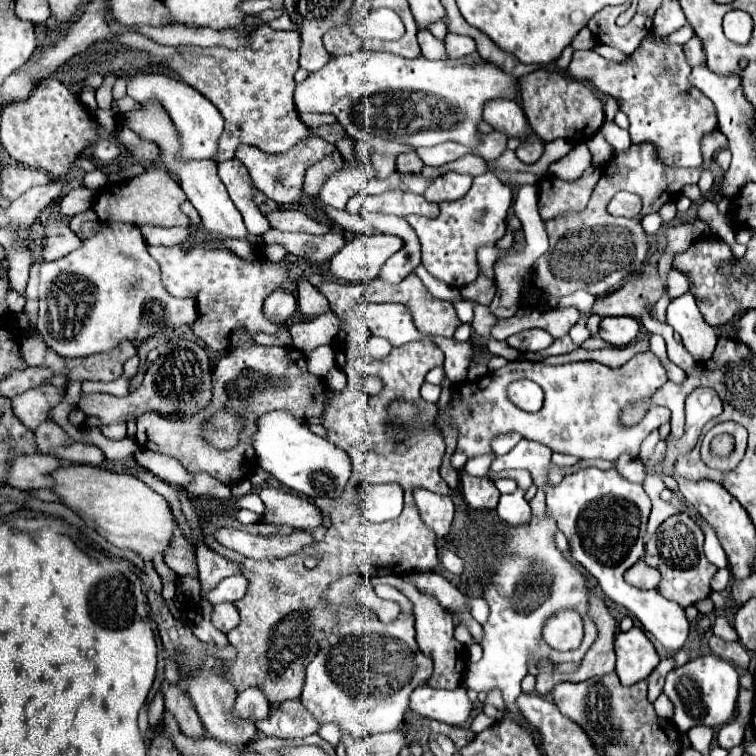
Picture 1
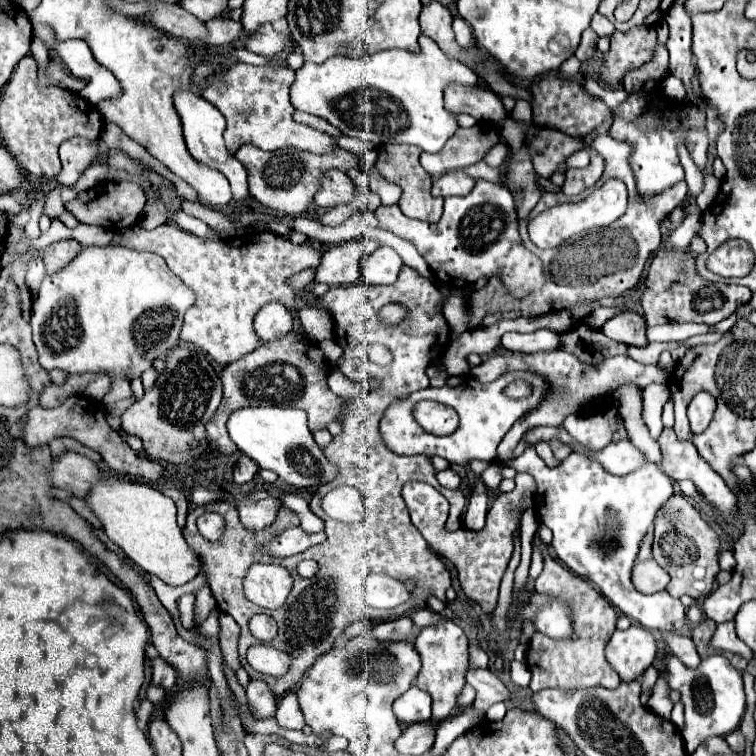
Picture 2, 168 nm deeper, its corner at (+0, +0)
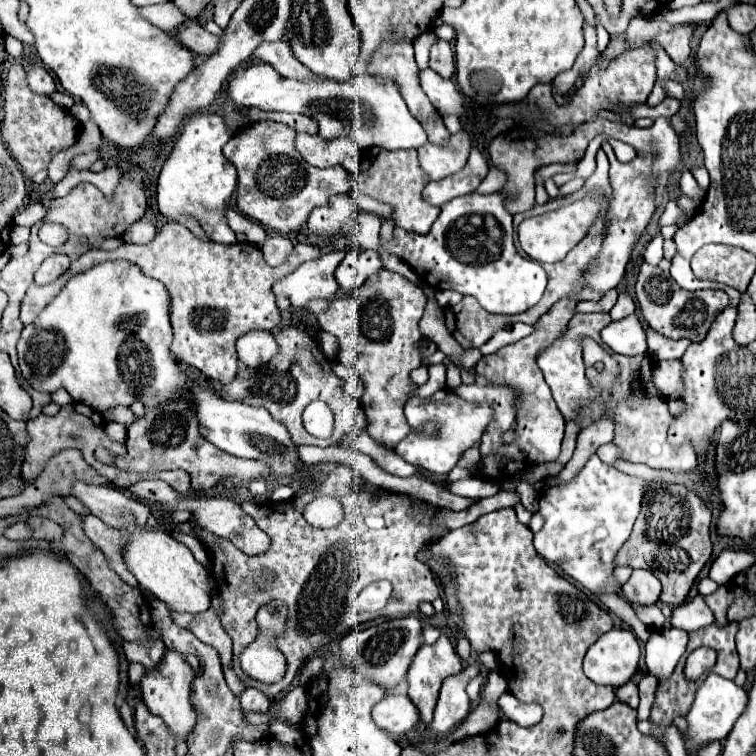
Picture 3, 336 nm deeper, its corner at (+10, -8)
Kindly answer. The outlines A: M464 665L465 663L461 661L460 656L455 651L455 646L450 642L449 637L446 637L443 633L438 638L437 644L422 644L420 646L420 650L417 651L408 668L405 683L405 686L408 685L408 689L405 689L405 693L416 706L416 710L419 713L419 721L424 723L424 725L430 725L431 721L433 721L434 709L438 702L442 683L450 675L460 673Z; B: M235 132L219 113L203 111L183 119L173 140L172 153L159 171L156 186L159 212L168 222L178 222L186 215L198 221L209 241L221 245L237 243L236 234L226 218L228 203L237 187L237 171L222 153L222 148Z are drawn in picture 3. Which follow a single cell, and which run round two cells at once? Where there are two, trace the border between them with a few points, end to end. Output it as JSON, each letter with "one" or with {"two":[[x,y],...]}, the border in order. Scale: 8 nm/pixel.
{"A":"one","B":"one"}

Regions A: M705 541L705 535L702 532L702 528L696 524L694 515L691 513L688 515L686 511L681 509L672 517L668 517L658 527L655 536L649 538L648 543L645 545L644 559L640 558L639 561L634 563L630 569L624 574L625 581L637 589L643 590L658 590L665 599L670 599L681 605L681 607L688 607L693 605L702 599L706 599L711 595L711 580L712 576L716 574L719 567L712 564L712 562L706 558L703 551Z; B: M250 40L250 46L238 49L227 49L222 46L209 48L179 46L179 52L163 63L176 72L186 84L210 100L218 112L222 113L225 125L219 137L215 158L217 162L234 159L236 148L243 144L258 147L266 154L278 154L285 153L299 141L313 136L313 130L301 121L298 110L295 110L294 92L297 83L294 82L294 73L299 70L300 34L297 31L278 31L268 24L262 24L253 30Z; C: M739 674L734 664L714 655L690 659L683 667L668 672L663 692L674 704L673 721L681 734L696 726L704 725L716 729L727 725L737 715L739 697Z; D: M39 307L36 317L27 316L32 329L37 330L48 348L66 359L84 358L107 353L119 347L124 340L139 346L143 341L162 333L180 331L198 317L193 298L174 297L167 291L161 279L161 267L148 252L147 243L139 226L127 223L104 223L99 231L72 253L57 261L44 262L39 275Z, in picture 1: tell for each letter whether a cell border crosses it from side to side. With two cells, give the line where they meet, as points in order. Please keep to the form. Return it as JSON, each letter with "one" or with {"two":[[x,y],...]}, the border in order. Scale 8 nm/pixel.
{"A":{"two":[[644,557],[644,560],[660,574],[657,589]]},"B":"one","C":"one","D":"one"}

